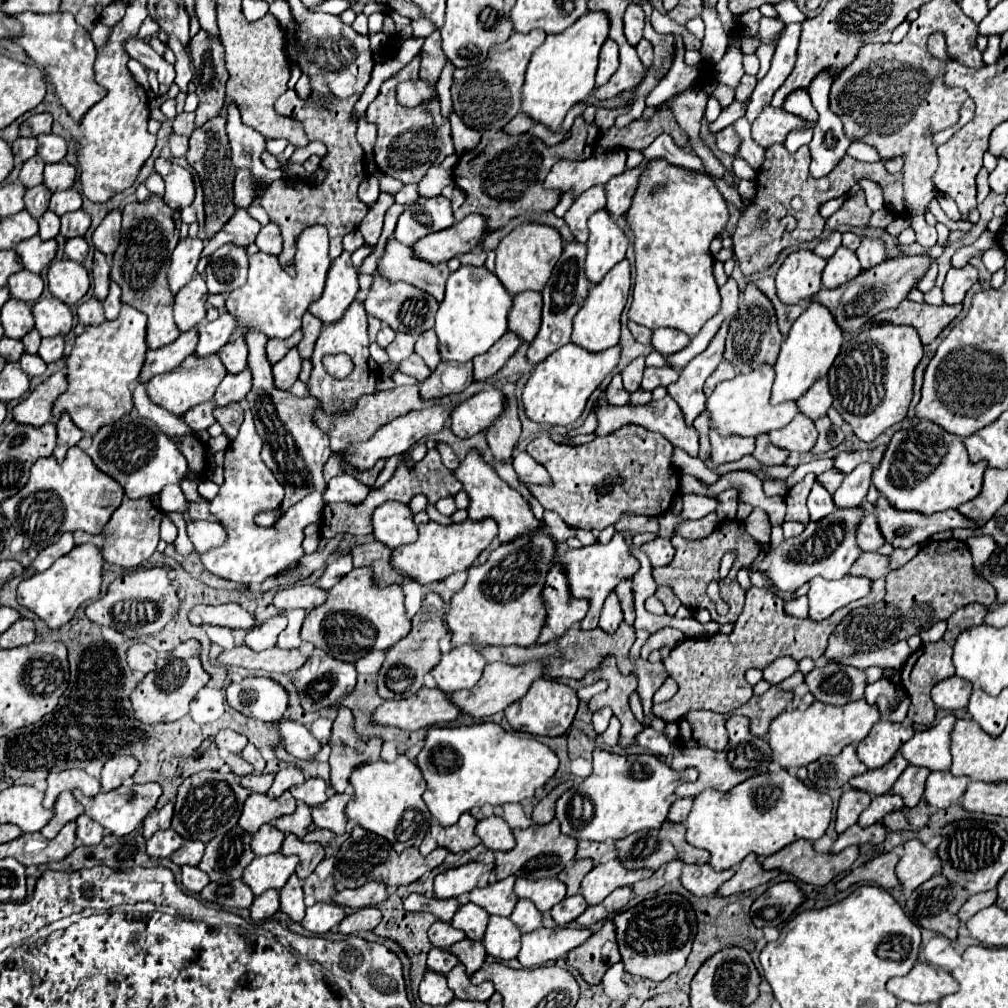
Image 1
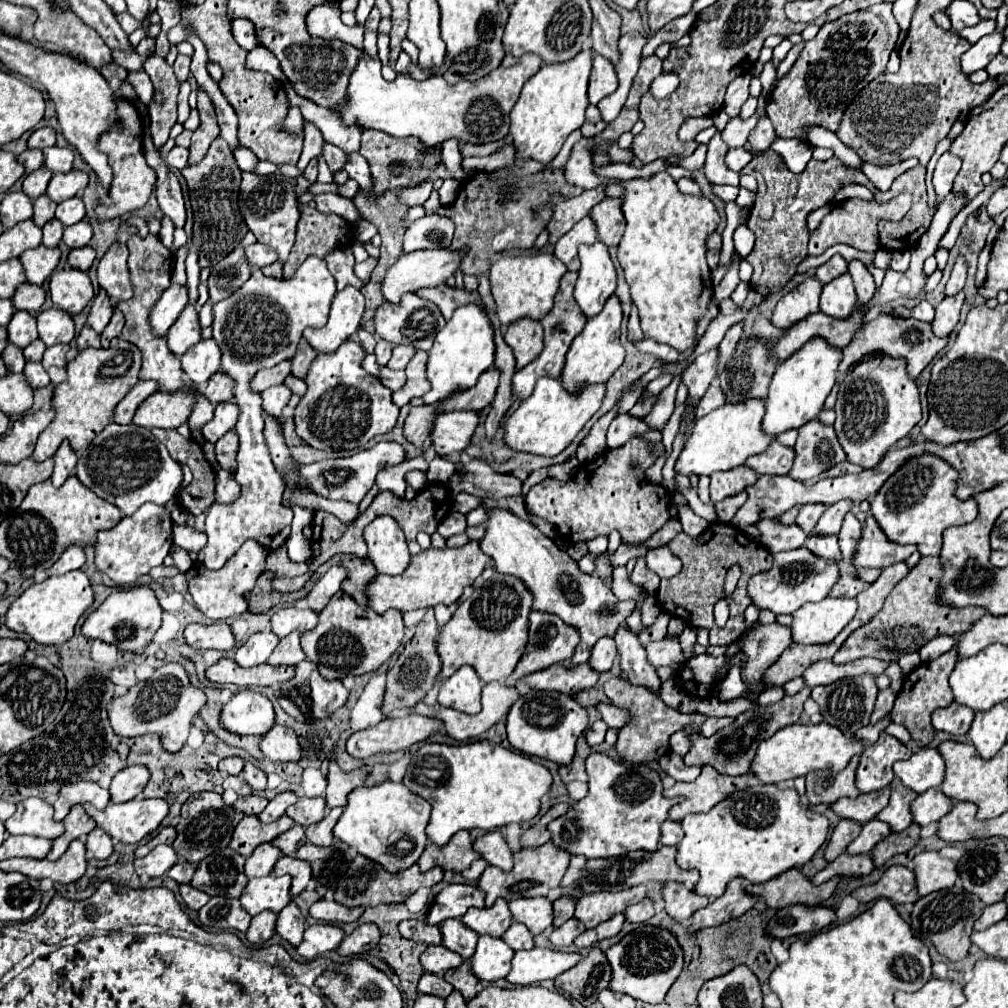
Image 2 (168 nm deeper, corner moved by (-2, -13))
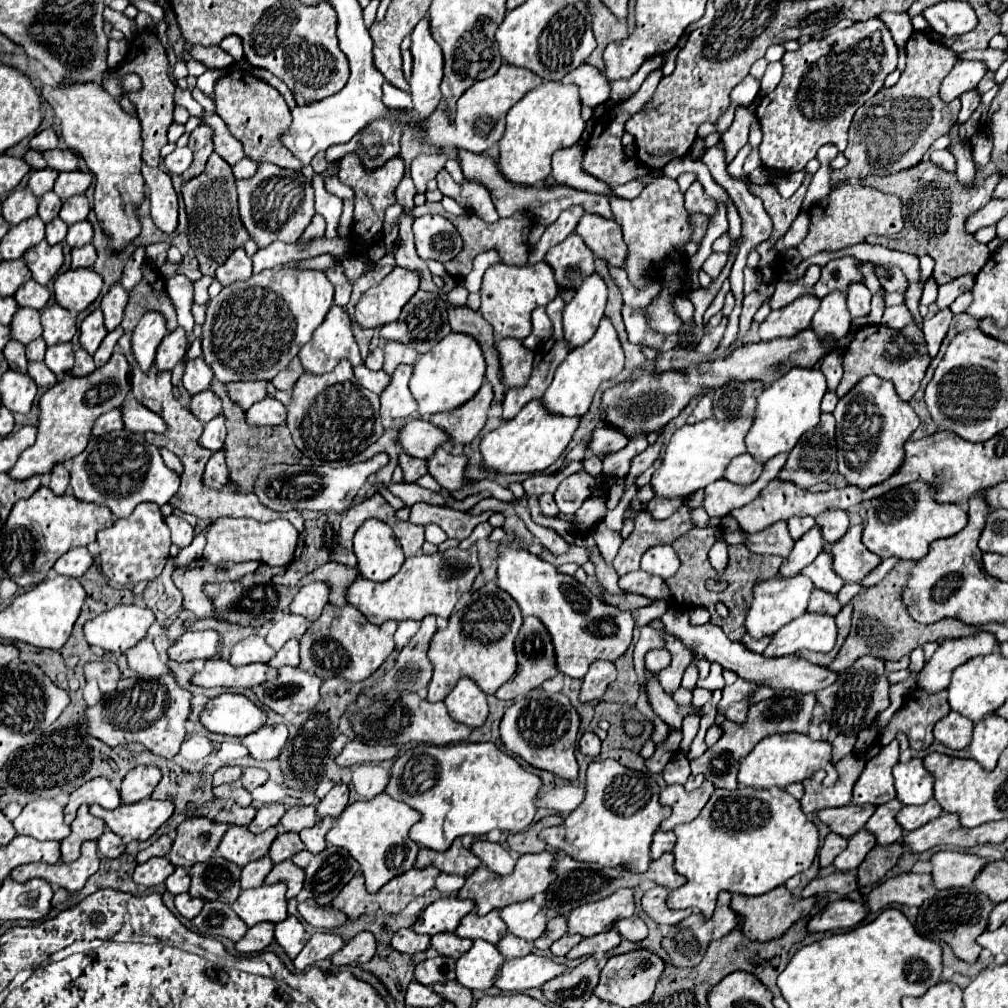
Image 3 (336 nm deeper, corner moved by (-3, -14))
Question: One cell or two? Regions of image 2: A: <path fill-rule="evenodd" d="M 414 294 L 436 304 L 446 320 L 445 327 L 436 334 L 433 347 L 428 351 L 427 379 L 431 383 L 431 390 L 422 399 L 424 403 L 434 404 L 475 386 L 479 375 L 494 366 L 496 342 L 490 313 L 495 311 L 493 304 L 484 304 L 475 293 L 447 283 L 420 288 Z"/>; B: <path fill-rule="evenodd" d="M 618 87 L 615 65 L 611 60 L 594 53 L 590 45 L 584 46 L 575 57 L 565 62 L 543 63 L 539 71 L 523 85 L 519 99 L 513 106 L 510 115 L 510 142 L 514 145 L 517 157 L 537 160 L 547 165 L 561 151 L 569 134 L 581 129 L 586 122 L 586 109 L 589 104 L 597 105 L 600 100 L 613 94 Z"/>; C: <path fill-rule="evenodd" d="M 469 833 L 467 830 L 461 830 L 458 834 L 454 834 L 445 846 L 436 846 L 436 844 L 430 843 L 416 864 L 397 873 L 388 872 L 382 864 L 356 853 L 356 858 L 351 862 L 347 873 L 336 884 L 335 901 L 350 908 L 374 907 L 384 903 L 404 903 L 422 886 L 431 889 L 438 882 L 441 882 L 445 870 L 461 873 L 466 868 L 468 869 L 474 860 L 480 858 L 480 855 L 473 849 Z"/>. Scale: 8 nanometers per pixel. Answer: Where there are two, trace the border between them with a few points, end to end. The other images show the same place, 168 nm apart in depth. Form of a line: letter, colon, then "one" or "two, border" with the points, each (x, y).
A: two, border (478, 300), (471, 300), (460, 305), (446, 320)
B: two, border (594, 53), (587, 86), (587, 98), (590, 102)
C: two, border (416, 862), (423, 871), (428, 870), (434, 865), (438, 865), (443, 871)

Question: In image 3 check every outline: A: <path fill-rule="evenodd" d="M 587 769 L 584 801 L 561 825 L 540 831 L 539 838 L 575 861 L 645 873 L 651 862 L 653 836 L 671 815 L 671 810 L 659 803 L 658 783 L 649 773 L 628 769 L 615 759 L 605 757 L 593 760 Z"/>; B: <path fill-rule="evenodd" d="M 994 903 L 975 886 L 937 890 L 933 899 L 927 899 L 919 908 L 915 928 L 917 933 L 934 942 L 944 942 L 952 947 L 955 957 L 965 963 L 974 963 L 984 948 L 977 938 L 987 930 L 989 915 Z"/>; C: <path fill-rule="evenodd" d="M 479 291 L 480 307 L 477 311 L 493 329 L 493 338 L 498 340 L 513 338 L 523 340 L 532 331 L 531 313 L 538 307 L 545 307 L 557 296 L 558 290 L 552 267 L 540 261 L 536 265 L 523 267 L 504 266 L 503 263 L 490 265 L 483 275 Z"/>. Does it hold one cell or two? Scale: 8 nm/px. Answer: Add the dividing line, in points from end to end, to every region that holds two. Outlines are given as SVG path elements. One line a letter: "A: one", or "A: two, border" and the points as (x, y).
A: one
B: one
C: one

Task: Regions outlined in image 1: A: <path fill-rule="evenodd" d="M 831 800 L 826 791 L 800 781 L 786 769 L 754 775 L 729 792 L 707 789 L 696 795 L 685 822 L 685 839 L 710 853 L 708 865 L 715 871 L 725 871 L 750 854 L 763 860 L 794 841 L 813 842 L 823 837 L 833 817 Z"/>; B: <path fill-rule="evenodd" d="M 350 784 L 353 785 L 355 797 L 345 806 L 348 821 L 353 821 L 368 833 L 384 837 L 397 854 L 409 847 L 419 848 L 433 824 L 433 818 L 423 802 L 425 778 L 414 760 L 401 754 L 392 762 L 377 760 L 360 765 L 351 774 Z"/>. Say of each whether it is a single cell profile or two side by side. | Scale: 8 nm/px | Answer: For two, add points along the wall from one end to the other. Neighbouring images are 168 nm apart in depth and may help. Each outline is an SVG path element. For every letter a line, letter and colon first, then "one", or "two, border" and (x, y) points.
A: one
B: one

